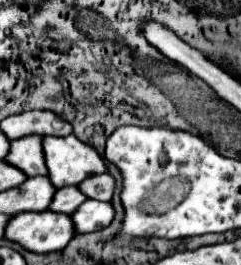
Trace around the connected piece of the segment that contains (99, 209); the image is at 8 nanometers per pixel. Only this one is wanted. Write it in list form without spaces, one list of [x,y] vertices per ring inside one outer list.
[[[85,200],[77,212],[75,212],[75,230],[79,234],[85,232],[95,232],[105,228],[107,224],[111,224],[115,216],[115,208],[111,202],[101,202],[101,200]]]

